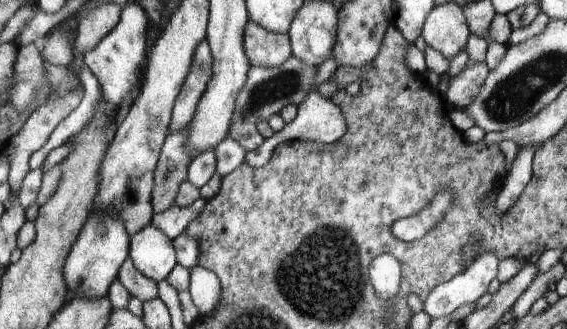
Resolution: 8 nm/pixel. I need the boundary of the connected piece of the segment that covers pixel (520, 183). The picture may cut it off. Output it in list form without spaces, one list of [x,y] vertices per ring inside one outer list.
[[[539,145],[519,148],[513,166],[508,170],[506,179],[501,183],[501,192],[495,199],[495,208],[501,214],[507,212],[517,202],[517,198],[523,194],[523,190],[531,180],[533,158],[537,148]]]

